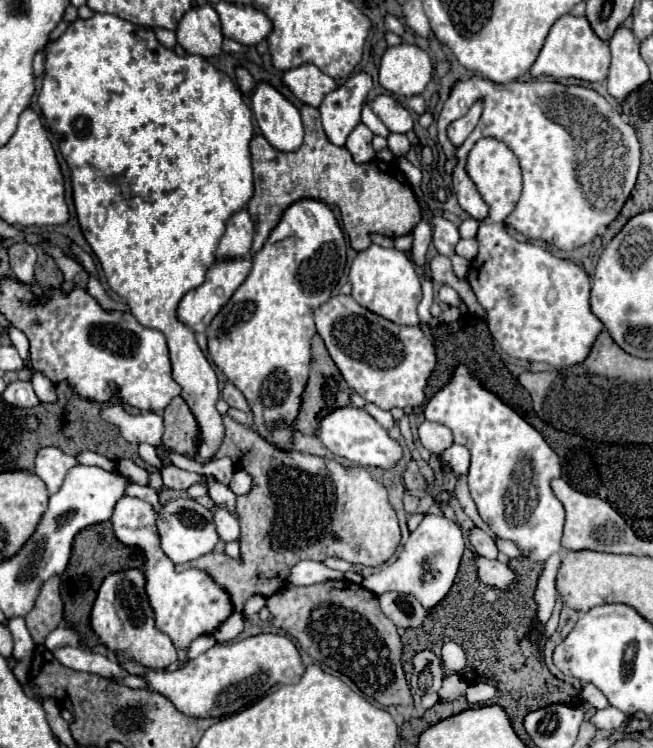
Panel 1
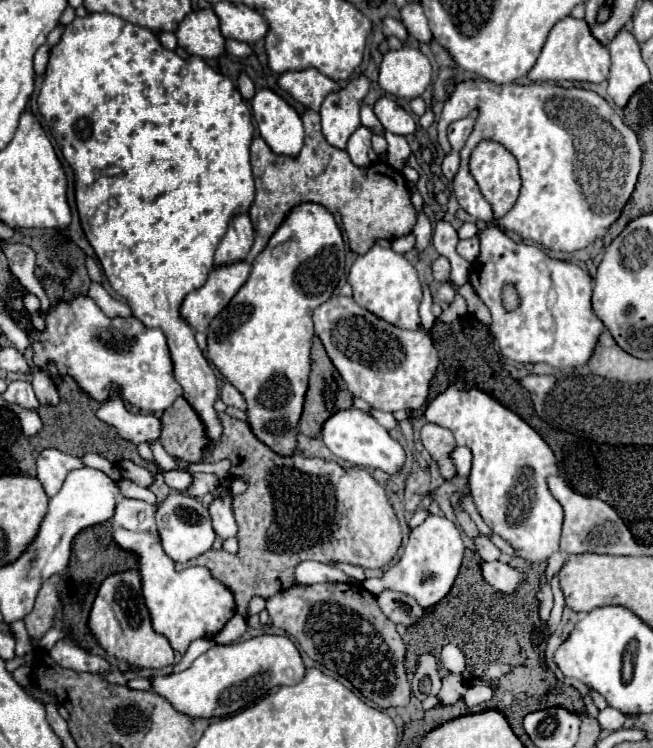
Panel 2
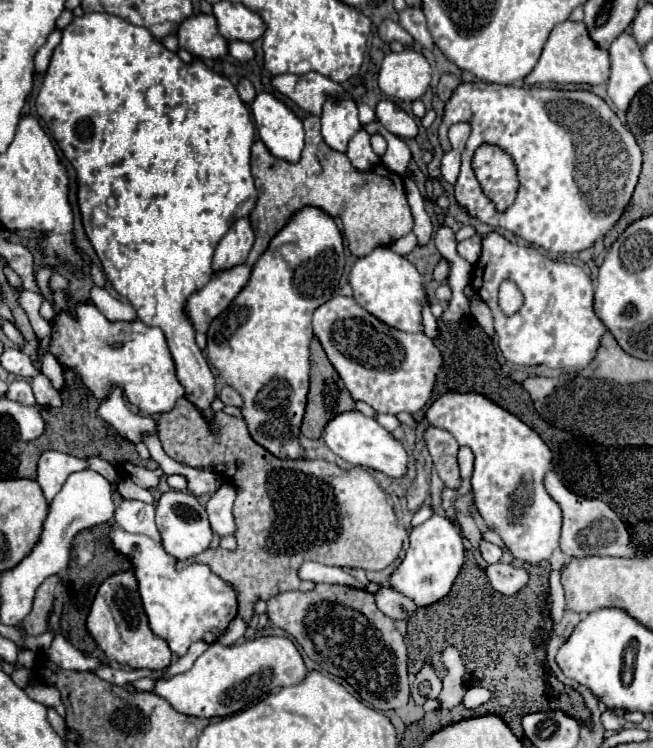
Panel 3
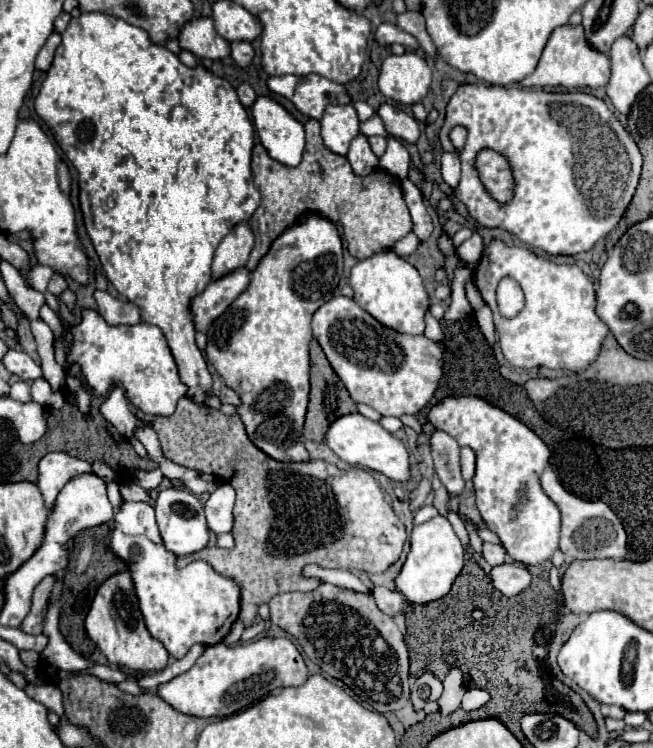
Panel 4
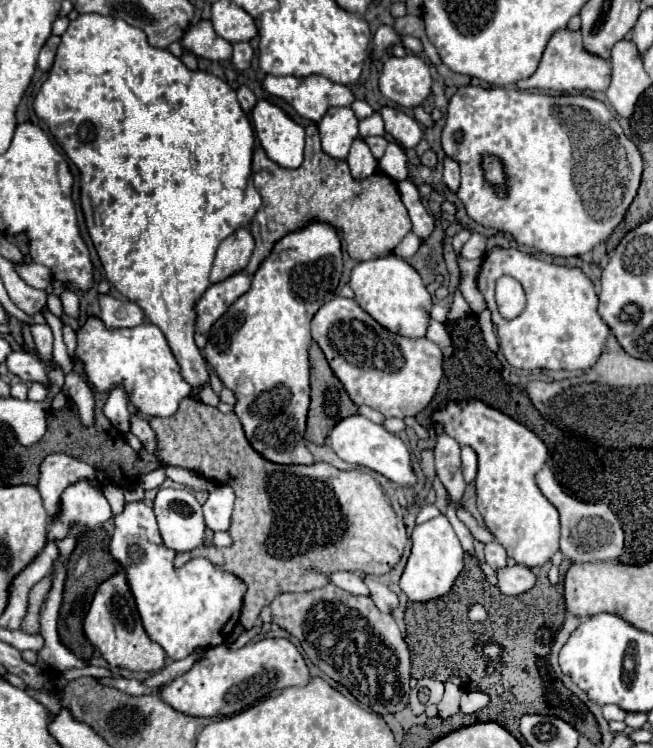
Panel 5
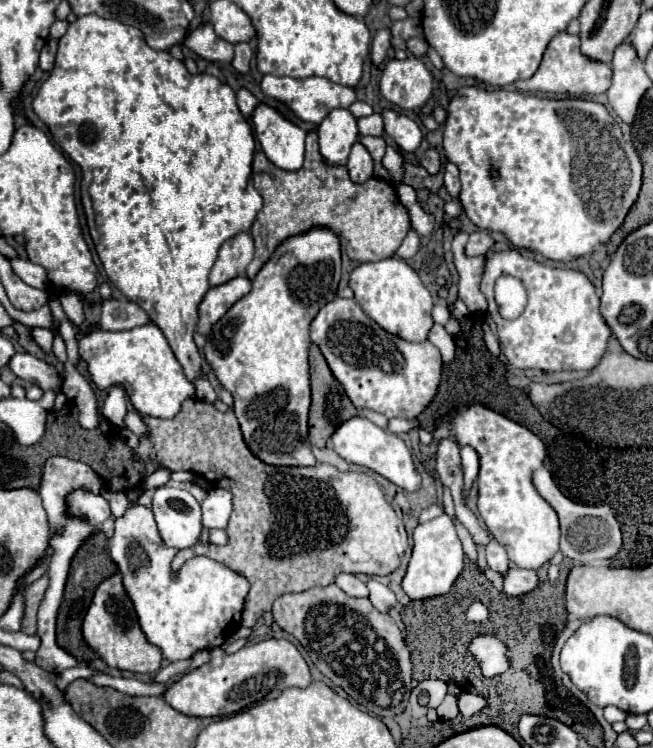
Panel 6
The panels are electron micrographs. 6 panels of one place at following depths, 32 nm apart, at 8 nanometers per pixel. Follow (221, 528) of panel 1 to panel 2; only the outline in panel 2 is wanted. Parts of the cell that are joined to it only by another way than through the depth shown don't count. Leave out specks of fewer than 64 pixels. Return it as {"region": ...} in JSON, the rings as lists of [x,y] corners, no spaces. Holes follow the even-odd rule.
{"region":[[[226,486],[226,496],[214,498],[208,506],[208,512],[210,512],[210,518],[212,518],[212,528],[224,540],[236,536],[236,532],[238,532],[236,520],[232,516],[232,498],[234,498],[234,494]]]}

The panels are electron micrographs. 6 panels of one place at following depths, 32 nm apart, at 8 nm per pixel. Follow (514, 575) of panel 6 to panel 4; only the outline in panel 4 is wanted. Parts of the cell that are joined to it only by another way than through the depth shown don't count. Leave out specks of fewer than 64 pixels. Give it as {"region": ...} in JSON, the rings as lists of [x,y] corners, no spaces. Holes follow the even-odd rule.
{"region":[[[502,564],[492,568],[492,584],[498,588],[504,596],[516,596],[522,590],[526,590],[532,582],[532,574],[526,566],[520,564]]]}

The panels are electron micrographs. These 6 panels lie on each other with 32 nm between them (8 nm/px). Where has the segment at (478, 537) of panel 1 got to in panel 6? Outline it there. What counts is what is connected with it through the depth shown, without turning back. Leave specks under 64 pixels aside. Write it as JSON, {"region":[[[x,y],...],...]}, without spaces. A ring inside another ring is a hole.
{"region":[[[490,540],[490,544],[486,546],[486,558],[488,558],[488,566],[498,572],[500,576],[506,576],[508,568],[510,568],[510,560],[506,556],[504,546],[500,546],[496,540]]]}

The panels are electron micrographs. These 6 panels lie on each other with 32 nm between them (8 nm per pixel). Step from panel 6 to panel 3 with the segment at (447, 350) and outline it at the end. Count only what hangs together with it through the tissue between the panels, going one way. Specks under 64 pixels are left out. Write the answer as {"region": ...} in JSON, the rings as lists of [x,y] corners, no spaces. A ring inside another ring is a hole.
{"region":[[[430,304],[424,306],[422,316],[424,316],[424,334],[426,334],[428,338],[438,338],[438,334],[440,334],[440,330],[438,330],[438,320],[432,316]]]}

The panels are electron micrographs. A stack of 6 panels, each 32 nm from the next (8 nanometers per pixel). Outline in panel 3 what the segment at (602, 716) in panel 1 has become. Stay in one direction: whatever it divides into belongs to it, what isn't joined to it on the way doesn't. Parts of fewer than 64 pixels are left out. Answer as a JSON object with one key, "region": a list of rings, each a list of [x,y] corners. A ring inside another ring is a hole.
{"region":[[[608,710],[608,712],[602,714],[602,724],[604,724],[604,728],[606,728],[608,732],[620,732],[620,730],[626,726],[626,720],[620,718],[620,716],[616,716],[616,714],[612,714],[612,712]]]}

